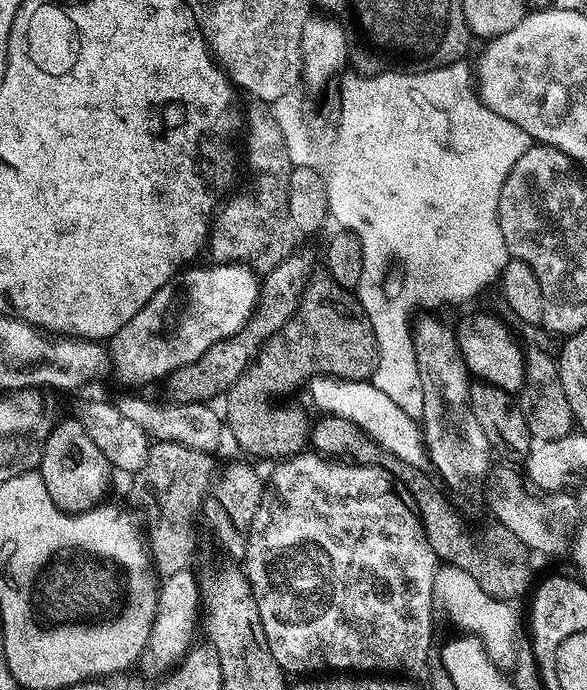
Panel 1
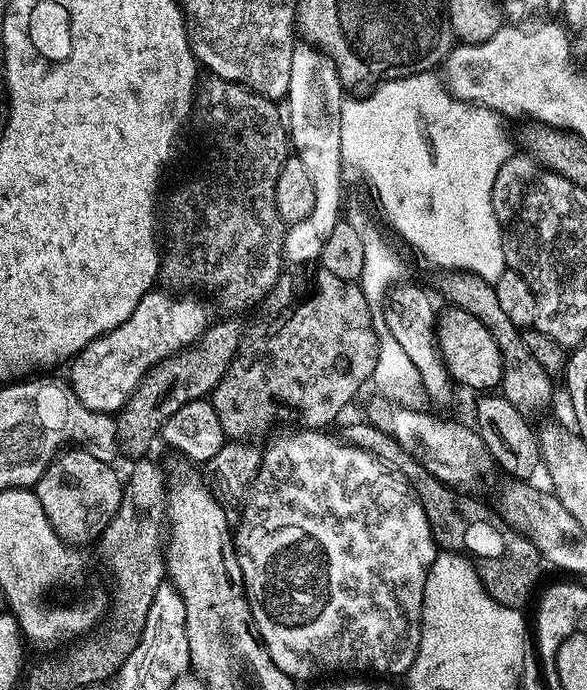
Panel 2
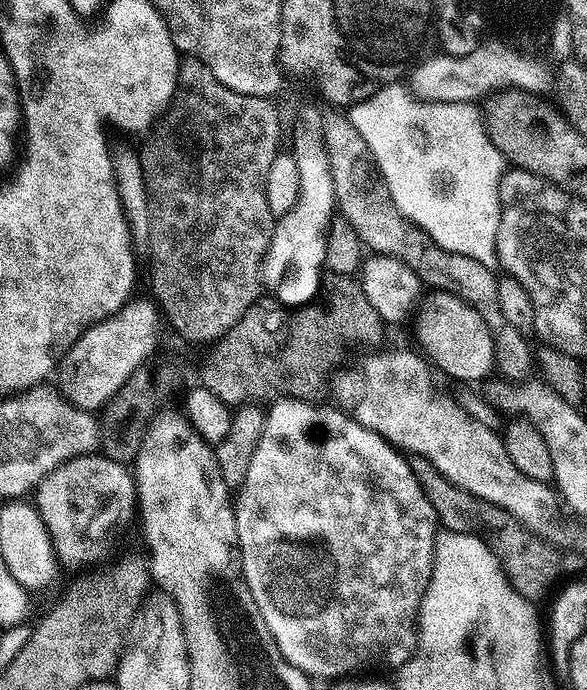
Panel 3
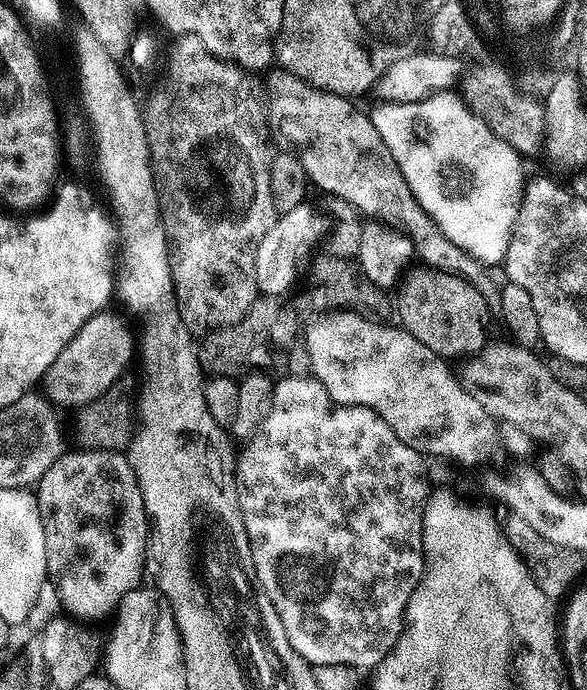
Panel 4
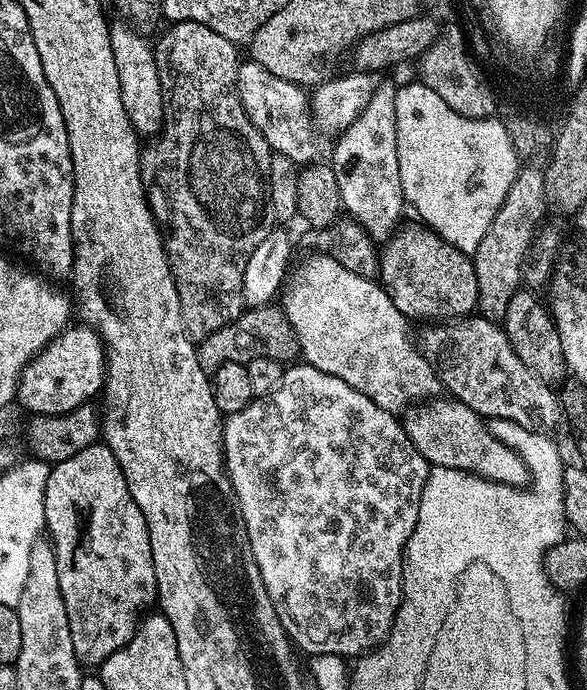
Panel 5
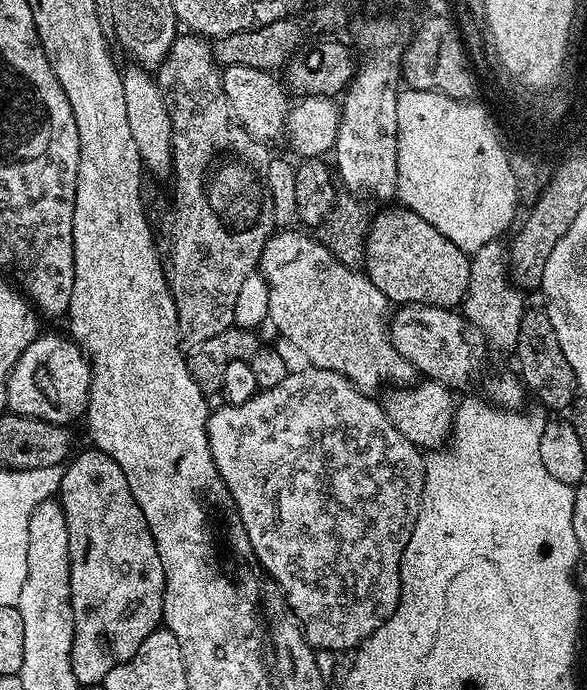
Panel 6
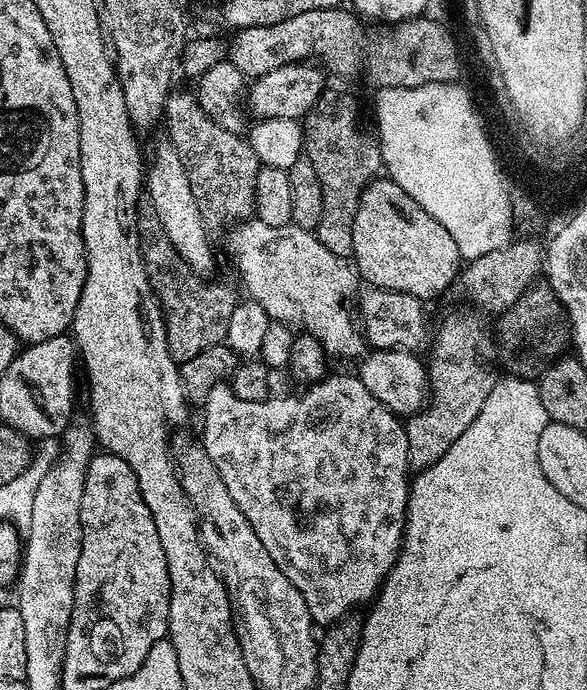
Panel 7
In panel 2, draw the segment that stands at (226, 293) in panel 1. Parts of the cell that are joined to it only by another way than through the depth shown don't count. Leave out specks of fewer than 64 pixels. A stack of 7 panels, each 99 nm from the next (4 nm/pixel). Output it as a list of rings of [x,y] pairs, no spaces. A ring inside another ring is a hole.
[[[153,290],[142,297],[138,306],[134,306],[134,312],[120,326],[92,340],[81,349],[77,356],[70,361],[72,367],[71,395],[82,406],[86,406],[95,412],[115,414],[124,407],[132,391],[138,382],[160,360],[165,360],[173,352],[180,352],[183,348],[190,348],[199,341],[204,329],[209,327],[210,319],[204,313],[203,308],[196,300],[175,300],[175,295],[164,290]]]

